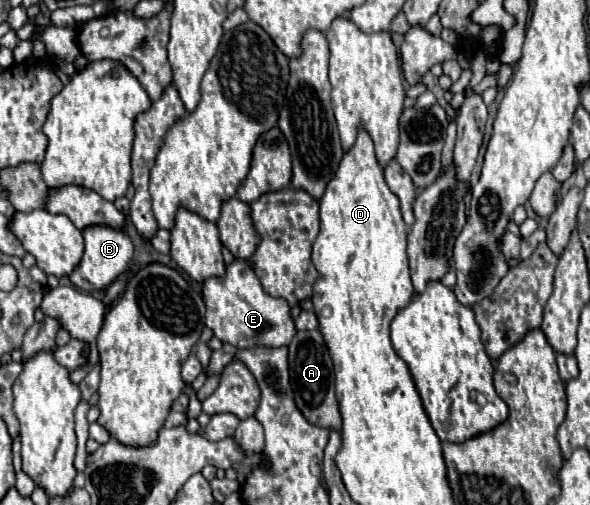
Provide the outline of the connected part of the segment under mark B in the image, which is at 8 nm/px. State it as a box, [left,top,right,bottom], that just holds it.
[69,226,133,292]

